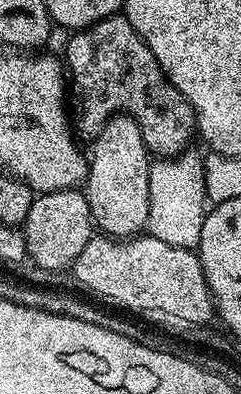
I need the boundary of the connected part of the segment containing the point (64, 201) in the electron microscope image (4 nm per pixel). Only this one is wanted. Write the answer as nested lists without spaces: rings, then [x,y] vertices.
[[[79,188],[38,193],[33,206],[29,206],[29,218],[25,218],[21,231],[30,263],[35,263],[43,272],[63,272],[66,268],[68,271],[93,235],[93,221],[86,195]]]

